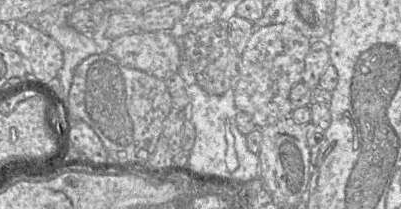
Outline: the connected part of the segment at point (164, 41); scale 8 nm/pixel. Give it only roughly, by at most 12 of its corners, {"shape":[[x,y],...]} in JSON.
{"shape":[[170,31],[125,34],[109,54],[165,80],[179,72]]}

